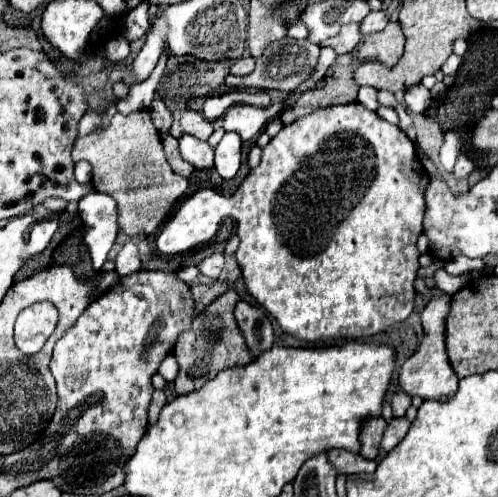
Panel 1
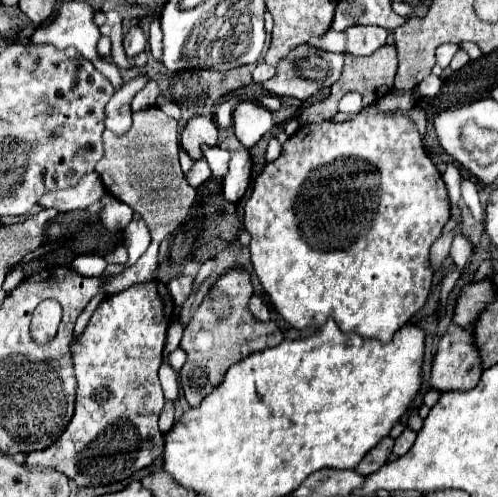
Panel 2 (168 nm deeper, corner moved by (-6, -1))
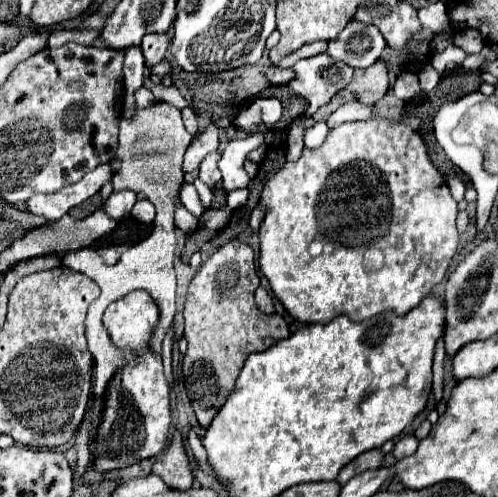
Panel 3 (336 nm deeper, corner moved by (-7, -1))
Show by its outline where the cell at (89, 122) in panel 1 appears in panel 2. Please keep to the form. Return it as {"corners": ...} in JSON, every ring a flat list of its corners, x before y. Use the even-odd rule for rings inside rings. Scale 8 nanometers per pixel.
{"corners":[[142,73,142,75,134,77,134,79,130,79,130,81,126,81,112,95,112,99,106,105,106,121,104,121,106,129,110,129,116,135,124,135,130,129,130,125,132,125,130,101,146,83,148,83,148,77,146,77,146,73]]}

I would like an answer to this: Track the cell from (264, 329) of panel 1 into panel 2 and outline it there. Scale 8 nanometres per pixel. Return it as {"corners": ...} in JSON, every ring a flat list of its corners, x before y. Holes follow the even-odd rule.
{"corners":[[252,295,250,299,250,313,258,319,258,321,268,321,270,319,270,313,266,309,266,305,262,303,262,299,258,295]]}

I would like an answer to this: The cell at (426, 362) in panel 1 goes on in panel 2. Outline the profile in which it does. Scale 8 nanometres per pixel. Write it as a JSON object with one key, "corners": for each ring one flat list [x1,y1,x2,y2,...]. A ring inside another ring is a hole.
{"corners":[[450,323,432,359,430,369,432,389,440,393,470,391,478,383,480,373,482,367,470,331,466,331,456,323]]}

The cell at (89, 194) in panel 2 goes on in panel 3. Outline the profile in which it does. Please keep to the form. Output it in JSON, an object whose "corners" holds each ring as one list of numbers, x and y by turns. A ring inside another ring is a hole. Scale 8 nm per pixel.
{"corners":[[103,163,87,171,83,179,79,179,73,185,65,185,63,189,53,193,31,195,31,199,27,199,27,211,33,215,43,215,49,221,61,219,71,207,77,207,89,197,93,197,109,179,111,179,111,167,109,163]]}

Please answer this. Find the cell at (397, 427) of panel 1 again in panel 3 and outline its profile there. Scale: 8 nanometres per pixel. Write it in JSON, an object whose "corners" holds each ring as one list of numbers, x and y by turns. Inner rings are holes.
{"corners":[[405,435,401,437,397,443,395,443,395,449,393,449,393,455,397,461,413,455,417,451,417,445,419,445,419,439,415,435]]}

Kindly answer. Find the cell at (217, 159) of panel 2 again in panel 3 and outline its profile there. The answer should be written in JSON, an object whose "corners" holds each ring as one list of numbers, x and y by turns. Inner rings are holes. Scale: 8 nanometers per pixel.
{"corners":[[251,133,243,139,229,141,227,149,223,151,223,157,219,161,219,169,223,173,223,185,229,193,235,189,247,189,251,183,243,165,245,165,245,155,249,151,253,151,255,147,259,147,255,135,261,135,261,143,263,143,263,133]]}

